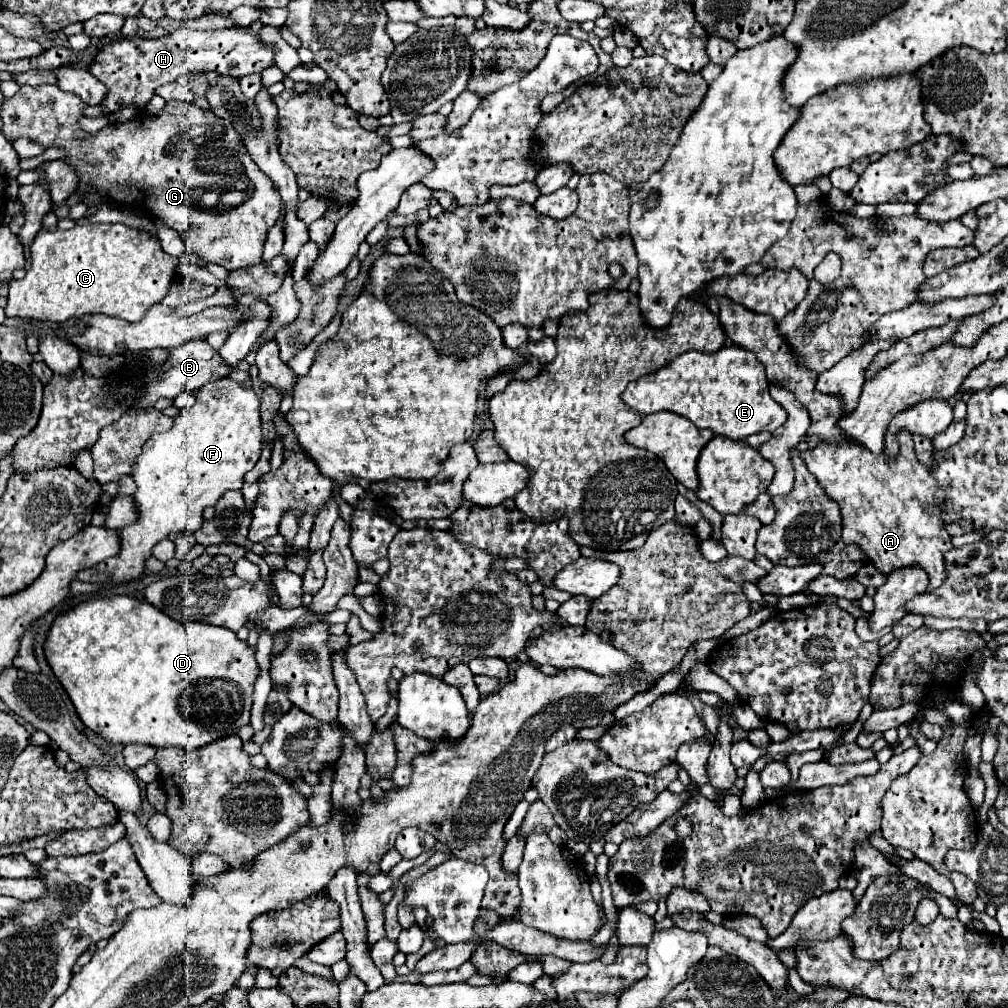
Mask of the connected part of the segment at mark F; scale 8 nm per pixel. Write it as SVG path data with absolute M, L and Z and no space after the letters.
M220 379L204 385L198 391L196 403L188 409L182 409L176 417L176 423L166 433L152 435L144 445L140 455L134 461L134 483L136 493L136 523L116 529L120 535L120 553L112 559L98 563L94 569L106 575L114 583L128 583L144 575L146 559L152 555L152 547L166 539L170 533L180 531L198 531L204 523L204 509L212 507L228 489L240 489L244 475L258 463L262 449L262 429L260 429L260 403L252 389L242 389L240 383L230 379Z

